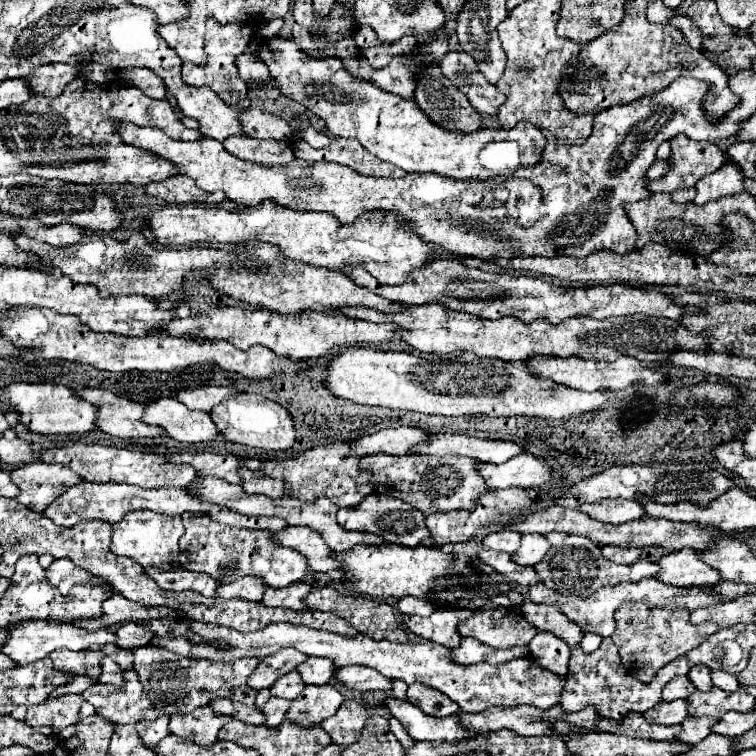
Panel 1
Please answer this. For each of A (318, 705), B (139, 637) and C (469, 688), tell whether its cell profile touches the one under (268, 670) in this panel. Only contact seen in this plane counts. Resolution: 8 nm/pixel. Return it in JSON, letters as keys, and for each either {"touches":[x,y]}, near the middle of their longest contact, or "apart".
{"A":"apart","B":"apart","C":{"touches":[283,648]}}

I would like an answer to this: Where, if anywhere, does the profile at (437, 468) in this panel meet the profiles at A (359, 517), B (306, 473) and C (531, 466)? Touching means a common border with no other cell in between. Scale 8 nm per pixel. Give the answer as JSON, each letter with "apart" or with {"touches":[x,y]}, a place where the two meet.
{"A":{"touches":[402,500]},"B":{"touches":[370,472]},"C":{"touches":[483,478]}}

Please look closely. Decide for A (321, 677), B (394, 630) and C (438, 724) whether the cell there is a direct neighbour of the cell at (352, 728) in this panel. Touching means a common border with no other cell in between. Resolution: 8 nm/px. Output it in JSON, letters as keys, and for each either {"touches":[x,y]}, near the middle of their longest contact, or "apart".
{"A":"apart","B":"apart","C":{"touches":[388,710]}}

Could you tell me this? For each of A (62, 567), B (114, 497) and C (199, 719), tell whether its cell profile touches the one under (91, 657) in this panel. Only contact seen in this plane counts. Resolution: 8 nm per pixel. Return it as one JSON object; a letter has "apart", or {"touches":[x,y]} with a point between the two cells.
{"A":"apart","B":"apart","C":"apart"}

